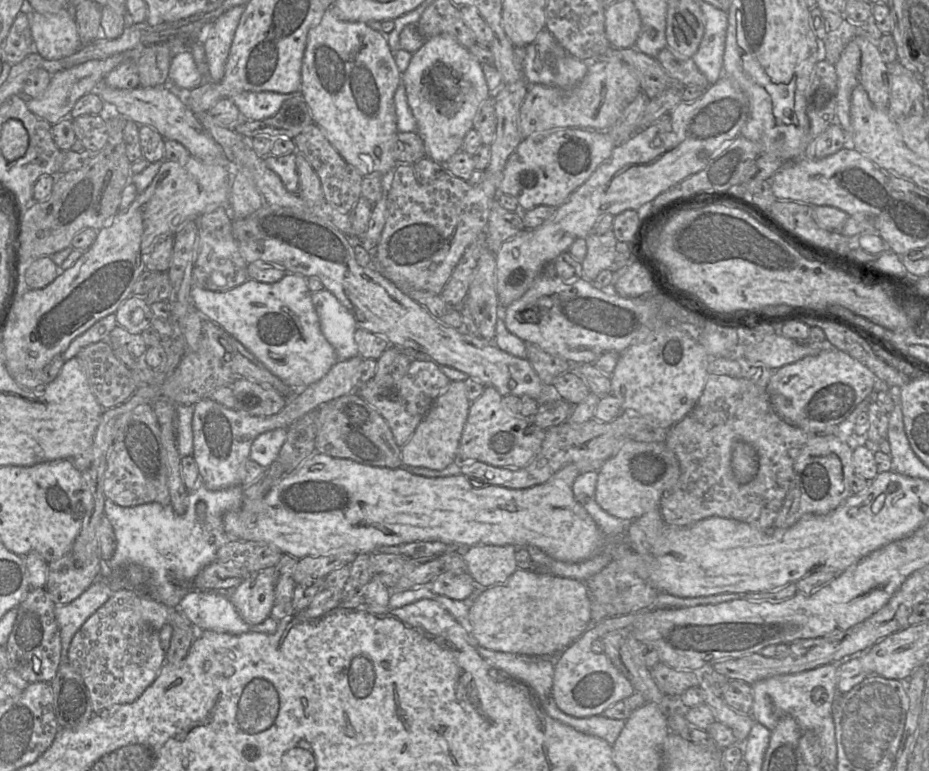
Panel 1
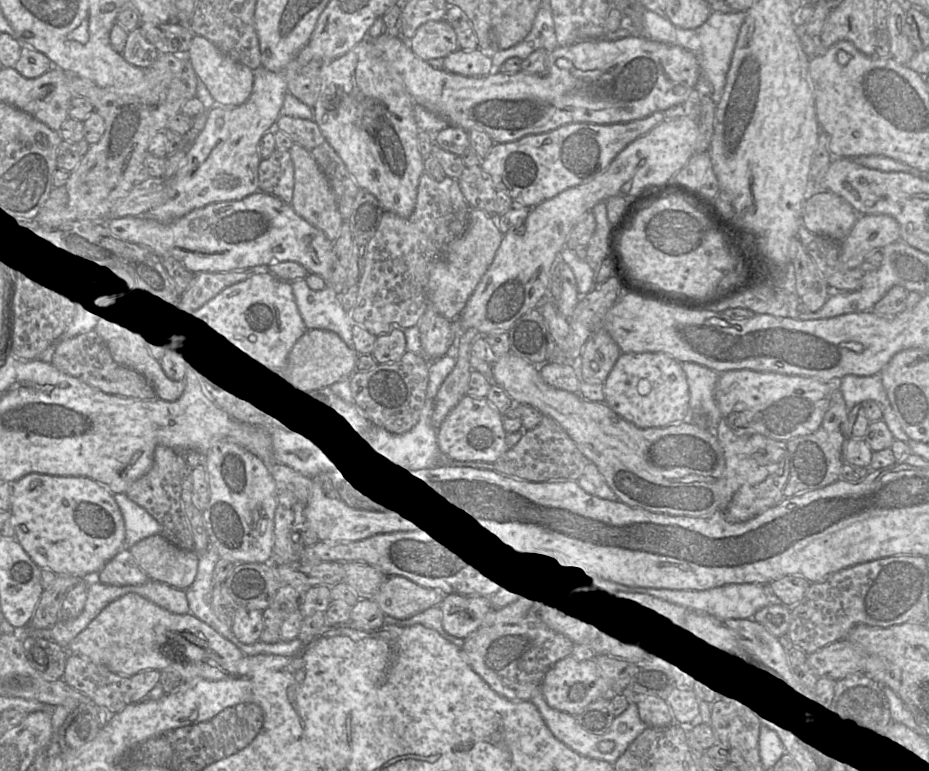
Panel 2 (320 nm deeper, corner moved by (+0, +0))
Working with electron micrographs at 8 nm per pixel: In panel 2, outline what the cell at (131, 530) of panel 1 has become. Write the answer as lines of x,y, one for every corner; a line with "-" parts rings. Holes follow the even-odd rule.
125,493
114,494
125,526
125,548
130,548
140,540
162,534
162,526
144,508
131,501

